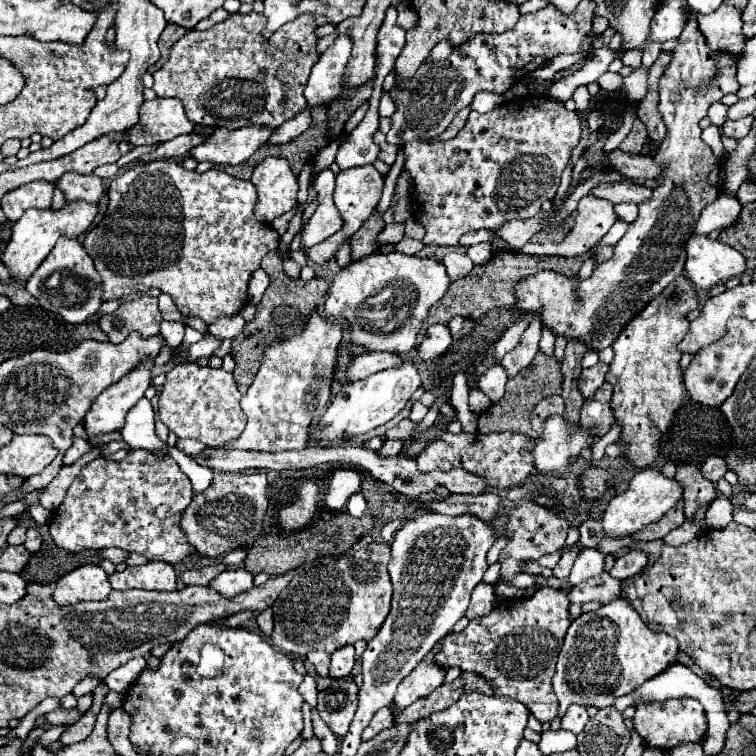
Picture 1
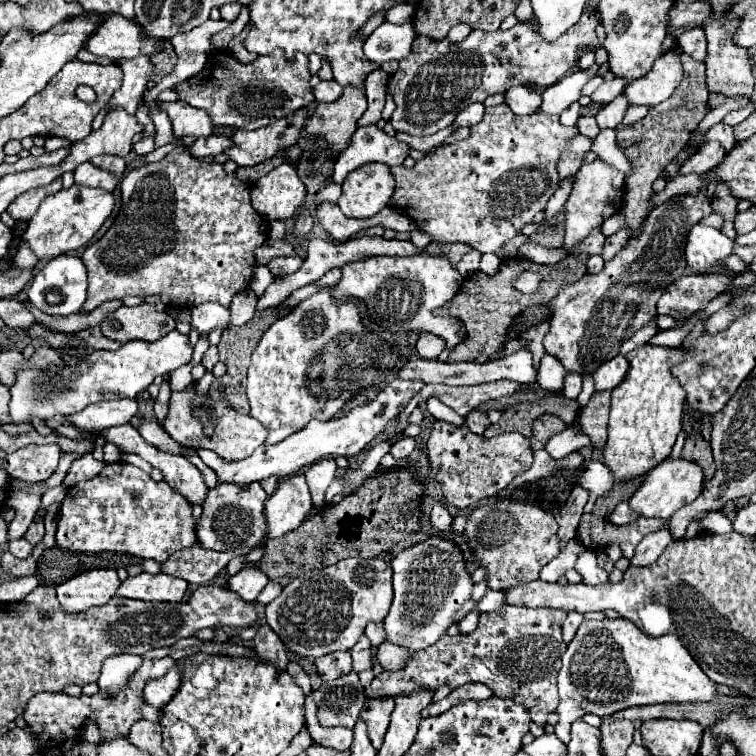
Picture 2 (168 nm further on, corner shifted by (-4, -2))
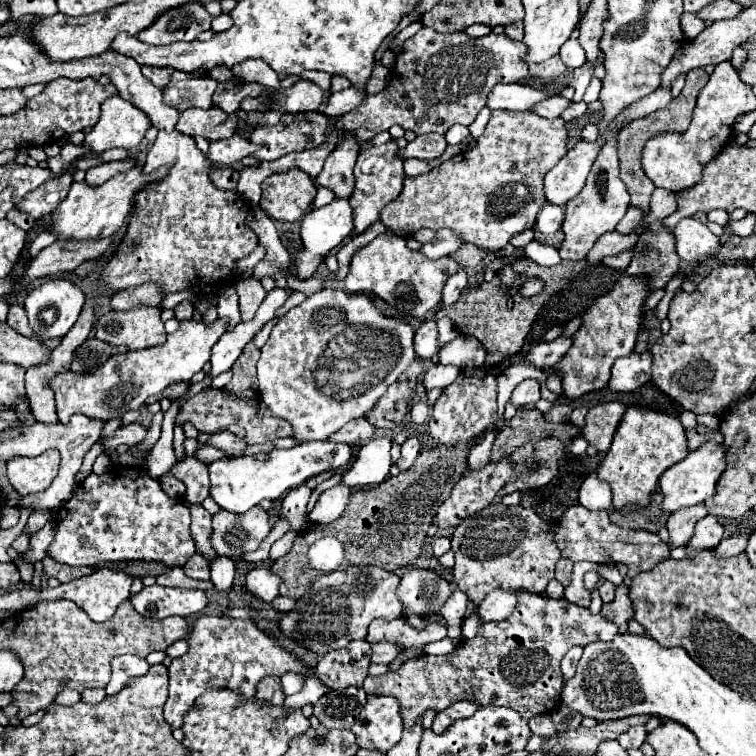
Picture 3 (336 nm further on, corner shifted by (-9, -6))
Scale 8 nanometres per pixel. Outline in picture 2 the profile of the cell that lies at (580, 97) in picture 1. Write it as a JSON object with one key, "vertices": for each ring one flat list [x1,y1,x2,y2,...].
{"vertices":[[582,116,580,120,578,120,578,130,584,134,584,136,590,136,590,138,596,138,598,136,598,124,596,124,596,120,592,118,592,116]]}

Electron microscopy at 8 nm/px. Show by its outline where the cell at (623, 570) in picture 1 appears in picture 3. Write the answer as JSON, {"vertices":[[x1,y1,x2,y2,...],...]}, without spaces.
{"vertices":[[701,504,673,512,667,520,667,532,669,532,669,544,667,546,669,546,669,550,685,546,689,542,689,538,693,536,695,524,705,516,707,516,707,510]]}

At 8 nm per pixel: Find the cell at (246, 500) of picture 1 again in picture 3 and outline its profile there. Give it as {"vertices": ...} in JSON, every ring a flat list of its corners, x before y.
{"vertices":[[253,506,245,514,235,514,221,508,213,516,211,546,219,556,239,558,257,550,269,532,269,516,261,506]]}

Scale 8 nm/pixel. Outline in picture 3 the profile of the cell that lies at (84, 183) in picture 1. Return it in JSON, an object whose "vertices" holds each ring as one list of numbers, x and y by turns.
{"vertices":[[127,158,127,160,121,160,121,162,105,162,105,164,99,164,95,168,89,168,85,182,89,186,101,186,109,178,123,174,123,172,129,172,133,166,135,166,135,158]]}

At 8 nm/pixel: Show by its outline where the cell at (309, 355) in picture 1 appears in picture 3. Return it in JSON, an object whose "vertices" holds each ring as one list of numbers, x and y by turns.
{"vertices":[[323,288,319,292,315,292,313,296,309,296,303,304,291,308,285,316,281,316,281,320,275,324,275,328,271,330,271,336,269,340,265,342,265,346,261,348,261,358,257,362,257,380,259,380,259,394,261,394,261,400,265,402,265,406,271,410,273,416,279,416,283,420,287,420,291,426,293,426,293,440,297,442,307,442,307,440,325,440,327,436,335,434,339,428,343,428,347,422,355,420,355,418,361,418,365,416,373,406,375,402,387,392,389,386,397,384,399,376,415,362,415,348,413,348,413,328,401,320,395,320,395,318,387,318,383,316,383,312,365,296,365,294,347,294,343,290,337,290,337,288]]}

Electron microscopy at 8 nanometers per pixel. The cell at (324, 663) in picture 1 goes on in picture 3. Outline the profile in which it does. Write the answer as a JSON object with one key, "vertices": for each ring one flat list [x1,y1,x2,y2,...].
{"vertices":[[355,640,341,650,325,654,317,668,315,676,331,690,343,690,347,686,363,686,369,668,371,644,367,640]]}

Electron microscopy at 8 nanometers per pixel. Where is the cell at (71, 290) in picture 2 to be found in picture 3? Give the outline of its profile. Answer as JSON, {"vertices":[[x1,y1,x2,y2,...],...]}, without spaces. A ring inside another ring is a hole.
{"vertices":[[49,278,25,296,25,310,29,316,31,328,43,338,63,338,71,326,77,322,77,316,83,308,85,294,79,284,67,278],[47,306,57,308,57,320,47,326,39,320,39,312]]}

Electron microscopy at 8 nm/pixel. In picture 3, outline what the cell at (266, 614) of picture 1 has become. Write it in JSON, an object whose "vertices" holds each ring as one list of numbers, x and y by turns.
{"vertices":[[265,676,257,684,257,696,259,696,259,700,271,700,271,704,283,704,285,692,281,688,281,678,279,676]]}

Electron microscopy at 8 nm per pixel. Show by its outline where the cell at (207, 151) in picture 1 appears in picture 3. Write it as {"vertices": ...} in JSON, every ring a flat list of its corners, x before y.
{"vertices":[[297,112,295,116,287,114,275,126,261,126,261,128,253,130,249,140,253,144,257,144,259,150,253,152,251,156,259,162,277,160,289,152,301,152,307,148,317,148,319,144,325,142,325,136,327,136,327,116,325,114,321,114,321,112]]}

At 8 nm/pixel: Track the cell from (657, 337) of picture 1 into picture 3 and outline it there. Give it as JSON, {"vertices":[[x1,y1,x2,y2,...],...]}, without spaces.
{"vertices":[[627,406,615,430,613,444,599,468,599,476,611,486,613,508,623,508,627,504,647,506,657,488,659,476,669,466,681,462,687,454,685,430,677,416,643,406]]}

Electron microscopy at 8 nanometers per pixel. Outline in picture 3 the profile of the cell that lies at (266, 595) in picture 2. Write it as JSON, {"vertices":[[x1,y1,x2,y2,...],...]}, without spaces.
{"vertices":[[277,596,273,602,271,602,271,608,277,610,277,612,289,612,293,608,295,600,289,598,289,596]]}

